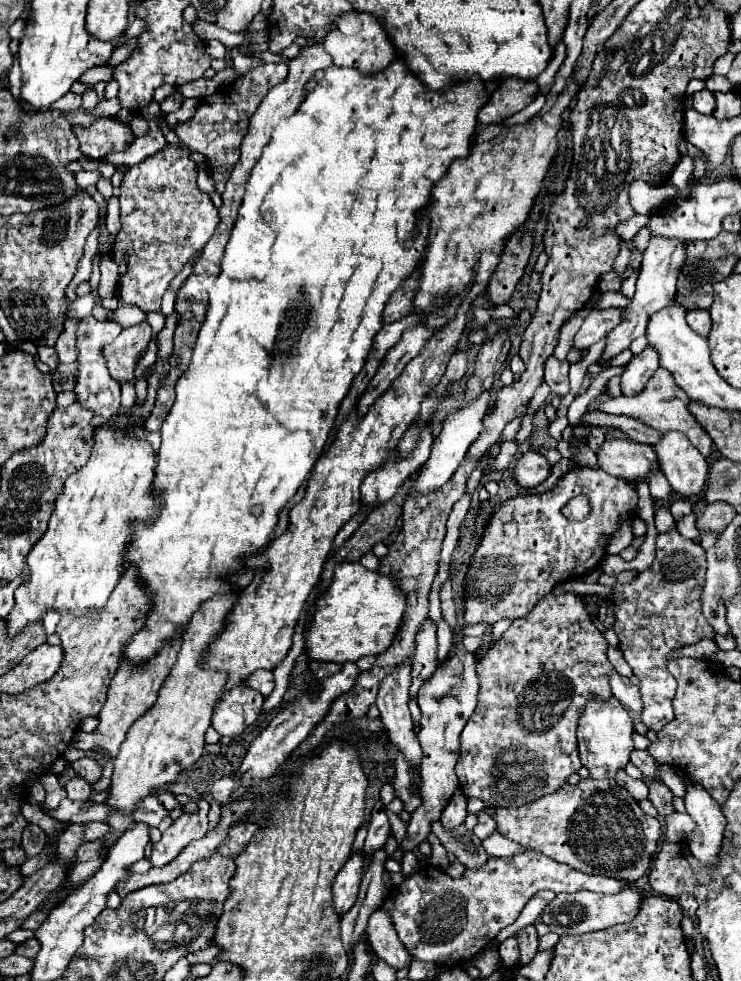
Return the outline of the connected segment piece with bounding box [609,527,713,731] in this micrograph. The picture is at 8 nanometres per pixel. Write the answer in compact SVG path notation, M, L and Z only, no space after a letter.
M671 527L665 533L657 533L655 547L657 549L655 549L653 565L647 571L637 573L631 583L615 583L613 595L609 597L609 601L613 603L613 615L615 615L613 629L619 637L619 647L625 655L625 661L633 669L633 675L639 679L639 691L643 699L643 711L639 717L649 729L659 731L673 719L671 701L675 695L677 681L667 671L669 653L677 647L685 647L685 643L691 645L703 637L711 637L713 629L709 627L709 623L703 619L703 613L701 613L701 591L703 591L705 571L707 571L703 547L693 543L691 539L681 537L675 527Z

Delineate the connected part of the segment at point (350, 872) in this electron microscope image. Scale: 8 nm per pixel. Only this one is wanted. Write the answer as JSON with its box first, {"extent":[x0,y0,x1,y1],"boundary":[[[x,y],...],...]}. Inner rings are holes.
{"extent":[333,851,363,913],"boundary":[[[355,851],[333,881],[333,901],[337,913],[345,913],[353,907],[359,893],[361,877],[363,877],[363,851]]]}

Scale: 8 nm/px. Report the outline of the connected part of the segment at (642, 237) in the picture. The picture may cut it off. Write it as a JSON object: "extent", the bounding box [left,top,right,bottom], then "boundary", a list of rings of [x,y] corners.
{"extent":[631,227,649,251],"boundary":[[[643,227],[637,235],[635,235],[635,239],[631,241],[631,245],[633,245],[633,249],[635,251],[645,251],[647,249],[647,243],[649,243],[649,229],[647,227]]]}

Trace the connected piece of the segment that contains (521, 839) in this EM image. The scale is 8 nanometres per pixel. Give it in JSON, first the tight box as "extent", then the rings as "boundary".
{"extent":[493,697,661,881],"boundary":[[[609,697],[607,701],[599,701],[599,699],[589,701],[583,707],[579,717],[577,741],[579,741],[579,753],[581,753],[583,765],[589,767],[591,777],[585,781],[579,781],[577,785],[563,785],[553,795],[545,795],[523,807],[495,809],[493,819],[497,821],[497,831],[507,839],[519,845],[525,845],[529,849],[535,849],[551,857],[553,861],[565,863],[577,871],[583,871],[589,875],[607,875],[607,877],[617,877],[627,881],[641,879],[649,871],[651,859],[657,851],[657,843],[661,839],[661,823],[659,819],[645,815],[629,791],[615,785],[615,773],[629,763],[629,755],[633,751],[631,733],[633,733],[633,721],[615,697]]]}

